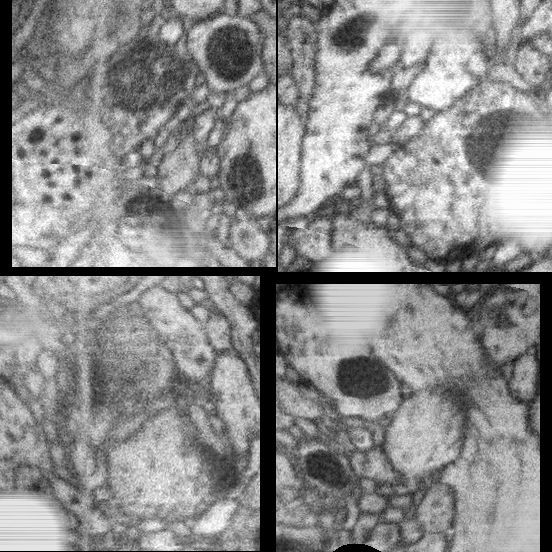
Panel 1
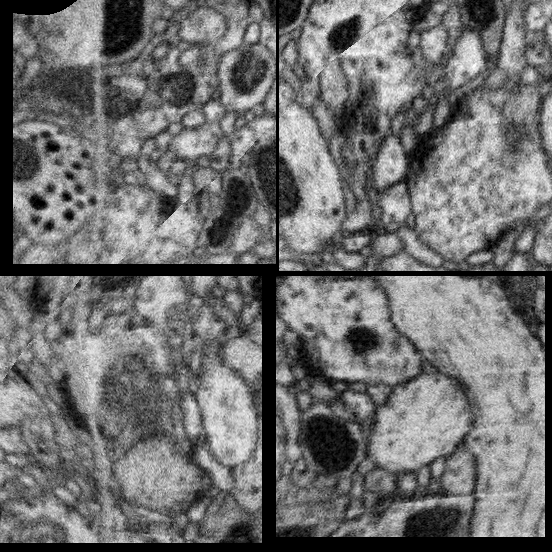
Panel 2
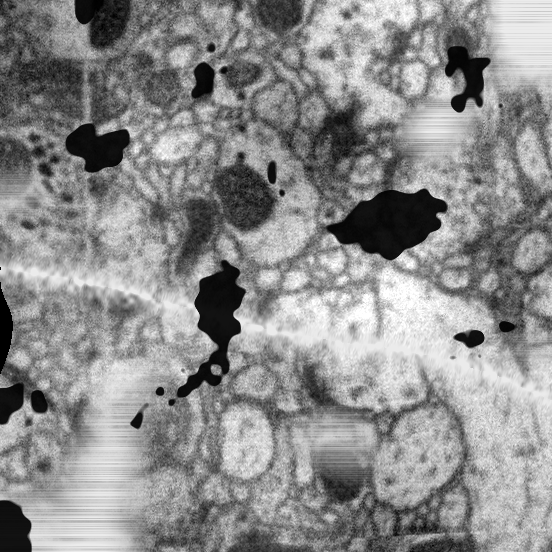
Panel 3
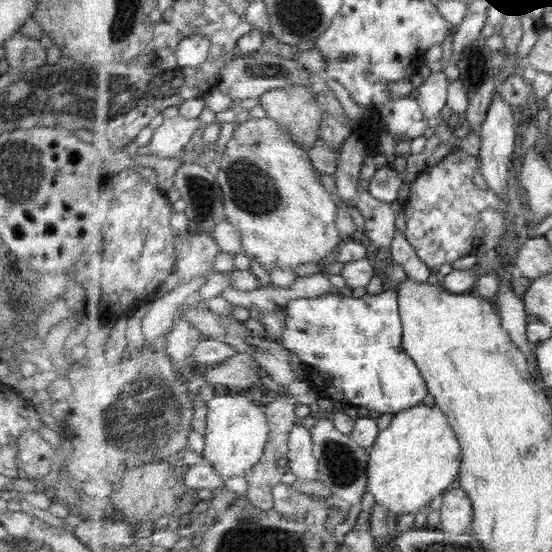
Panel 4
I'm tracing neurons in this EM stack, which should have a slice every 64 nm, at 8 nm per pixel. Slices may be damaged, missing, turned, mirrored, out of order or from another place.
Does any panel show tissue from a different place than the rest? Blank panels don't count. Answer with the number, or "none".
none

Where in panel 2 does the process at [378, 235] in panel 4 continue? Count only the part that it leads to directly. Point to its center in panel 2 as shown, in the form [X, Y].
[397, 206]

